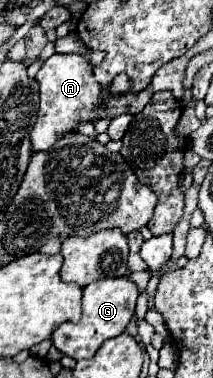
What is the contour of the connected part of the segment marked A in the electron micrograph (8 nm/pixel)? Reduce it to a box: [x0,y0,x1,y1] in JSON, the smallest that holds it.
[31,53,101,151]

